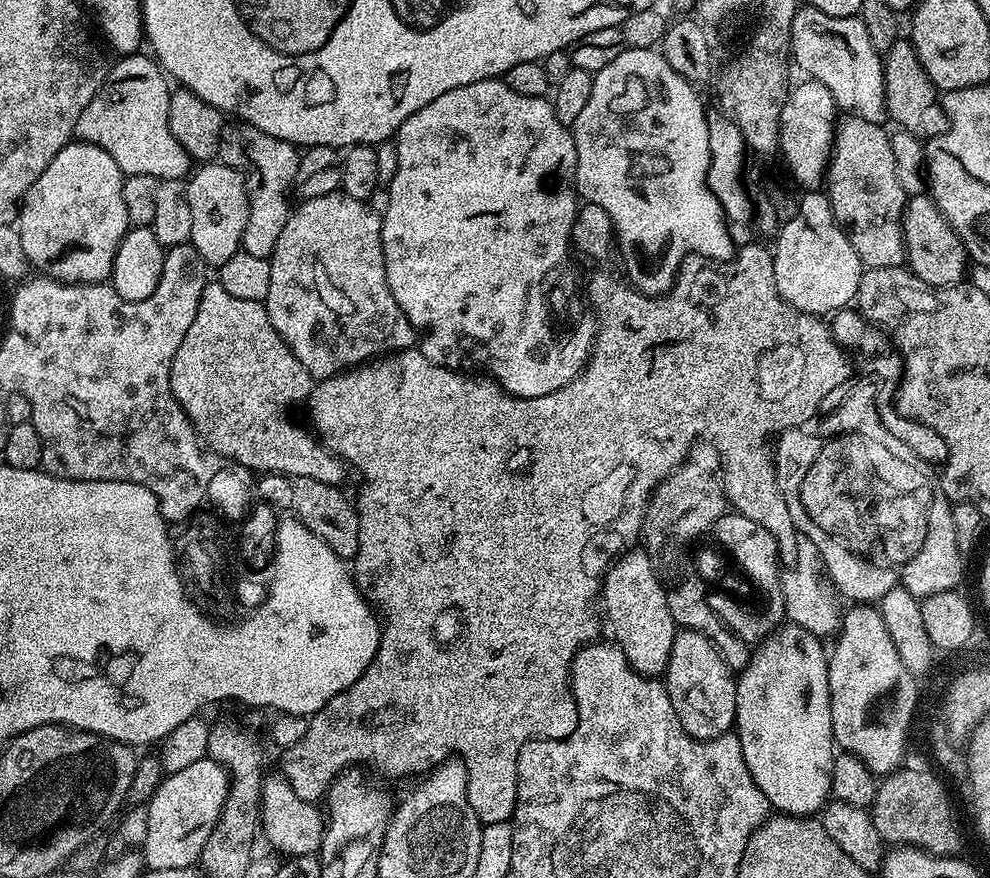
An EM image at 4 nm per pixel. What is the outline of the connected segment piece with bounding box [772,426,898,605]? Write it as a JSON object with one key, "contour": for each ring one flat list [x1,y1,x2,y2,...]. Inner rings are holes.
{"contour":[[804,426,791,428,775,437,772,465,776,479,776,494,786,501,786,510,790,510,790,519,794,521,797,533,810,538,810,542,814,542,814,546,820,551,820,563,833,589,845,601,848,599,848,602,852,604,875,605,898,585,897,569,885,566,880,562,873,562,859,556,857,552,852,552,842,540,826,534,826,530,822,530,822,526,818,526,818,522,814,522,814,518,810,518,810,514,806,514,806,506,802,506,802,494,800,493,802,478,806,478,810,466,814,466,814,458,818,458,822,443,821,437,816,437,814,433,807,432,808,430]]}

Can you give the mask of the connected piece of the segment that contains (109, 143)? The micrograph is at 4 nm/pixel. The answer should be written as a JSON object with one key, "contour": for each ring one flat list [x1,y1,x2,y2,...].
{"contour":[[121,55,120,61,107,69,104,84,78,118,75,139,106,150,125,176,150,174,159,181,184,180,194,161,182,150,182,142,170,134,169,77,151,55,140,55]]}

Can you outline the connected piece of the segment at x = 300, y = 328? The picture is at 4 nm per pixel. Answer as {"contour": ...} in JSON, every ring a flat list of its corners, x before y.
{"contour":[[342,190,322,194,322,198,310,198,300,202,300,205,293,207,288,214,286,227,283,228,281,236,278,238,278,246,274,246,270,257,270,294,262,301,264,309,270,314,270,322,274,330,294,350,294,358,306,366,306,370,312,376,313,381,319,382,336,376,345,370,351,370,373,358,379,358,385,354,393,352,403,352,406,348,416,348,418,344,418,333,416,327,402,314,402,306,394,302,394,294,390,294,390,286,386,282,386,266,384,265,384,255,382,254,382,226,380,225,382,216,379,211,372,209,371,203,350,198]]}

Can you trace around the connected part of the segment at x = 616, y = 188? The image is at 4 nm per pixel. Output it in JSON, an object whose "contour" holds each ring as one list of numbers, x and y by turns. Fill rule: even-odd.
{"contour":[[625,47,622,54,618,54,618,58,614,58,614,62,610,62,610,66,602,66,600,72,595,73,592,78,592,89,590,90,590,98,586,101,586,106,582,109,582,114,578,114,578,118,570,125,572,130,572,137,574,138,574,146,576,147,576,194,577,197,585,204,593,204,594,206,602,206,602,210,610,218,612,223,612,231,614,233,614,244,618,249,620,248,620,256,624,259,624,272,623,275,626,277,629,284,632,287,639,289,640,292,647,293,648,296,662,296,669,288,672,287,672,282,675,280,675,270,679,264,680,256,684,255,684,252,687,252,689,248,694,248,696,251,706,252,707,254,713,256,726,256,730,247,733,246,732,239,728,233,728,220,724,215,722,206,718,202,718,198,710,190,708,185,708,171,710,170,710,141,708,135,706,134,706,118,704,113,706,111,706,104,703,104,700,101,700,96,695,92,697,90,693,85,687,82,683,77,673,70,670,65,667,64,667,59,663,56,655,47,648,49,636,49]]}

